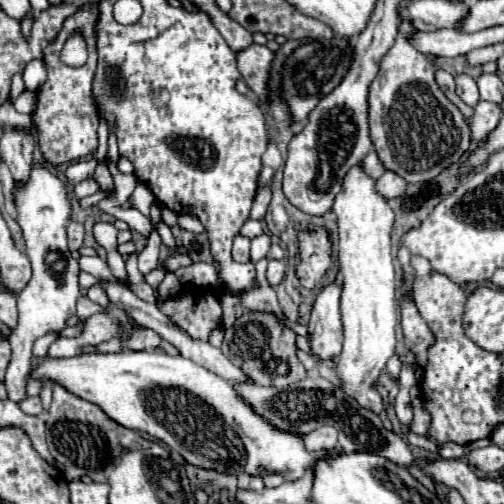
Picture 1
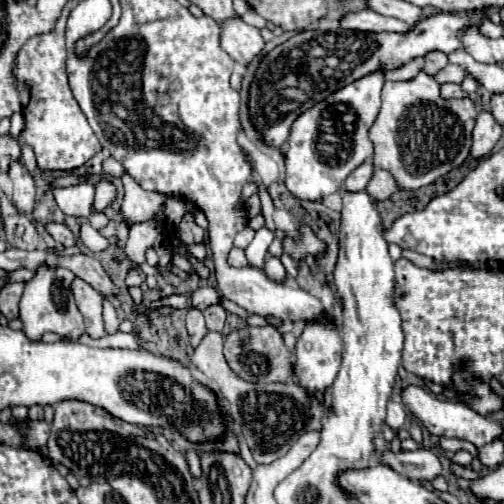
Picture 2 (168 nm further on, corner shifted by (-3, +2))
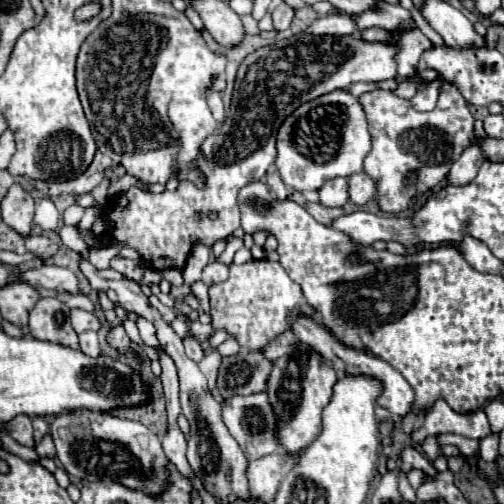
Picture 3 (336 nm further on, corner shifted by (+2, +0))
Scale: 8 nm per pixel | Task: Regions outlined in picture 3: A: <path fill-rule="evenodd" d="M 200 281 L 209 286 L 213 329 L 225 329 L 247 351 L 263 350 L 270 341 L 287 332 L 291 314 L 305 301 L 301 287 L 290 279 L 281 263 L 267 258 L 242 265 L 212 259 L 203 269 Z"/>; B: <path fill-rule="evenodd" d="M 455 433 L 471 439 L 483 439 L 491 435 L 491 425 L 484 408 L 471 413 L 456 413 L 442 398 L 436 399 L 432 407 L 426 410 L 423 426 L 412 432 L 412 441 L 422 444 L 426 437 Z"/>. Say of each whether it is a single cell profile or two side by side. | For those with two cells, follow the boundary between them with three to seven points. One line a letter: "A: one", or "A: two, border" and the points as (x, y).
A: two, border (230, 264), (228, 276), (221, 282), (213, 283), (209, 286)
B: one

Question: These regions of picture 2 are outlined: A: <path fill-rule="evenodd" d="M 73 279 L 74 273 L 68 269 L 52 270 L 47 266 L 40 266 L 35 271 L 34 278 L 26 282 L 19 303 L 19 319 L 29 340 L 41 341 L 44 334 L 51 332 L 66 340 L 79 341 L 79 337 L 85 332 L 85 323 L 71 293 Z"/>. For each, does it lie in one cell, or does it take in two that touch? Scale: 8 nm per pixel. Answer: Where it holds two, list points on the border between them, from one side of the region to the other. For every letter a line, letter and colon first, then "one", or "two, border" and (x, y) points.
A: one

